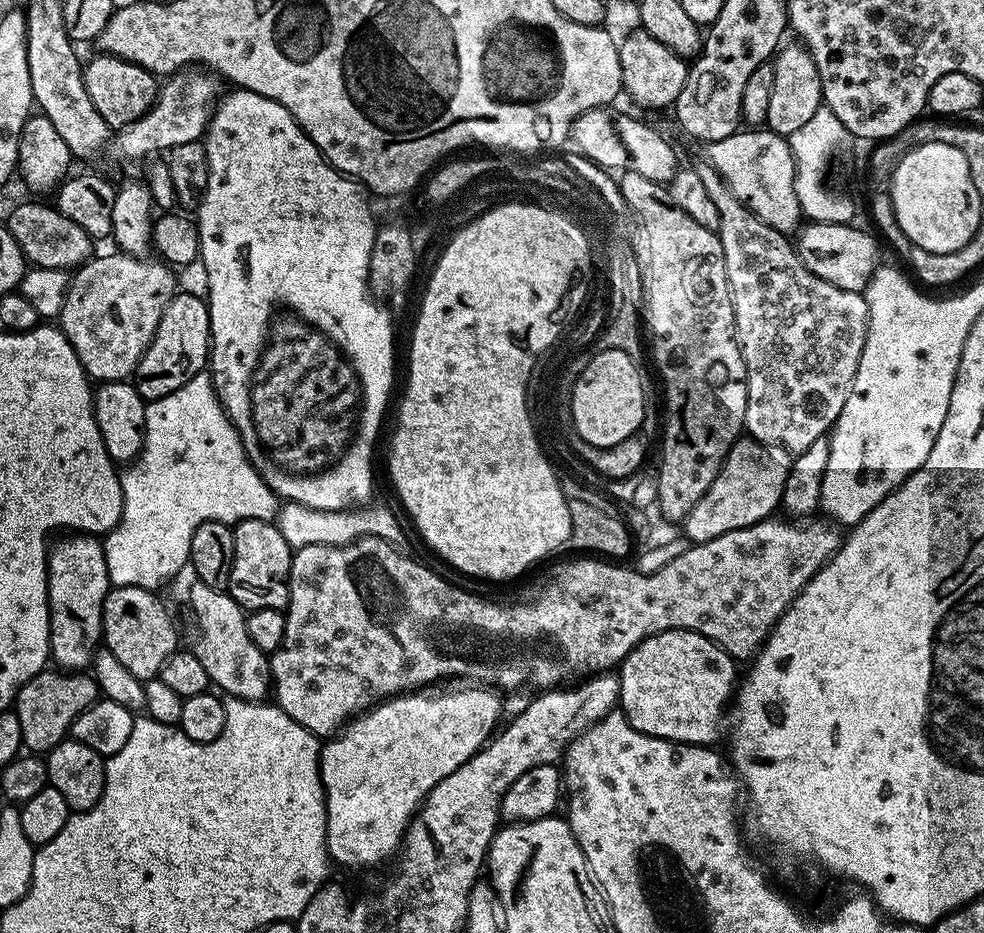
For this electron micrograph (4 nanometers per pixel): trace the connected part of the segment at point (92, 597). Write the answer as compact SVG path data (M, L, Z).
M68 534L65 540L60 540L51 545L48 553L48 647L53 661L57 660L59 667L64 670L84 670L91 665L92 657L98 651L98 645L102 640L102 606L110 587L108 583L108 571L106 570L106 554L103 543L97 537L87 534Z

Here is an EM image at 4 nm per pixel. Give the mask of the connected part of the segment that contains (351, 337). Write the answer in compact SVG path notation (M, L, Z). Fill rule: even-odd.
M232 90L232 93L228 97L226 96L217 103L212 119L208 121L208 131L202 137L206 158L208 159L208 185L204 191L200 207L195 209L194 212L196 229L200 235L199 263L204 264L204 276L208 279L206 303L210 314L210 334L212 335L210 345L212 385L218 394L220 405L224 407L224 413L230 417L232 425L238 430L240 441L244 443L244 449L250 458L250 462L281 501L310 506L314 510L330 510L331 512L342 512L351 509L353 506L367 505L369 503L367 500L372 496L372 455L376 452L376 435L380 432L380 423L384 420L384 411L387 410L388 399L392 396L392 371L396 368L396 348L392 345L392 316L382 305L376 304L377 297L370 291L368 283L370 254L372 253L378 227L377 221L372 221L372 212L368 209L369 193L359 180L353 180L352 177L344 175L325 160L324 155L318 150L318 146L314 146L312 139L306 135L304 129L298 126L298 122L286 110L286 106L278 106L278 102L274 102L270 98L262 98L262 94L254 94L243 90Z

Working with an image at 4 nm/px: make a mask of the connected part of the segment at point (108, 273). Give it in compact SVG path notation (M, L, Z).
M119 250L113 253L113 256L97 255L89 259L87 264L75 269L58 317L60 331L64 333L70 346L74 346L89 377L96 382L128 380L135 373L140 359L146 354L158 330L158 322L162 322L162 314L166 314L166 306L170 306L173 296L178 292L177 273L167 263L156 258L130 256Z

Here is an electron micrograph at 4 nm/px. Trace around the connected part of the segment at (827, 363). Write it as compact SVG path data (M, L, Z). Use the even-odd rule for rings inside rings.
M700 158L700 161L694 164L694 170L698 174L698 178L702 178L702 186L706 186L706 194L710 194L714 206L718 206L718 226L715 231L720 237L722 254L726 258L726 278L730 286L734 318L736 319L736 341L740 343L742 358L748 367L748 409L744 419L747 435L758 441L759 444L773 444L793 454L801 452L808 449L813 442L818 442L818 438L831 433L832 425L835 424L838 414L842 414L842 406L846 406L846 398L852 389L854 374L858 370L858 362L862 358L862 346L866 342L868 333L868 303L861 293L842 290L838 286L818 278L818 274L808 270L796 252L793 241L785 233L766 226L766 222L759 220L741 200L734 198L734 194L726 186L722 174L718 174L718 170L714 170L714 166L708 163L707 159Z

